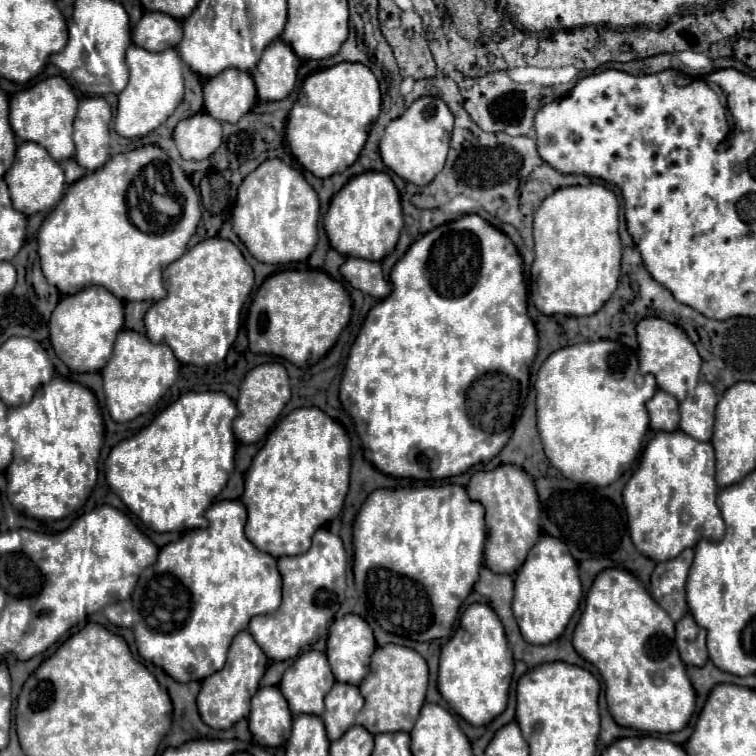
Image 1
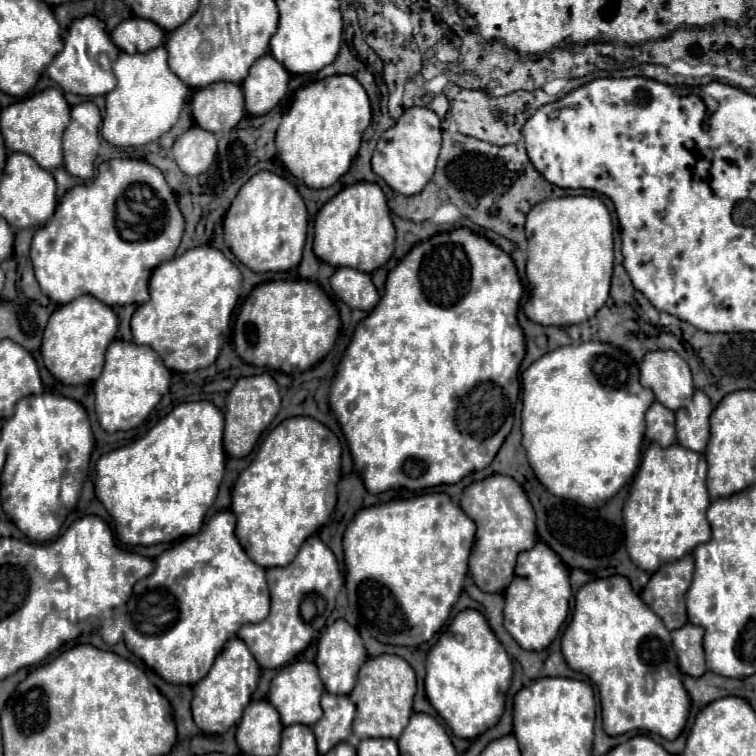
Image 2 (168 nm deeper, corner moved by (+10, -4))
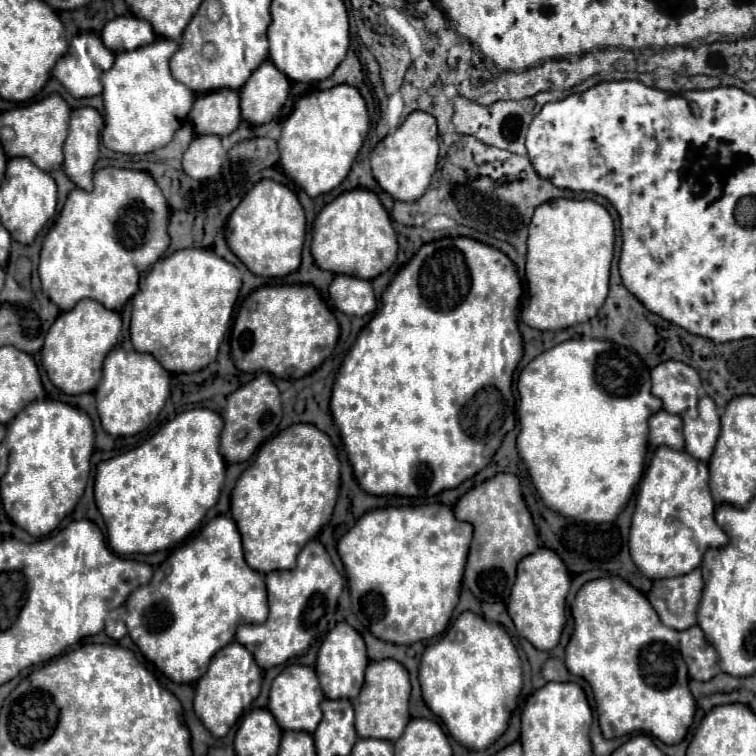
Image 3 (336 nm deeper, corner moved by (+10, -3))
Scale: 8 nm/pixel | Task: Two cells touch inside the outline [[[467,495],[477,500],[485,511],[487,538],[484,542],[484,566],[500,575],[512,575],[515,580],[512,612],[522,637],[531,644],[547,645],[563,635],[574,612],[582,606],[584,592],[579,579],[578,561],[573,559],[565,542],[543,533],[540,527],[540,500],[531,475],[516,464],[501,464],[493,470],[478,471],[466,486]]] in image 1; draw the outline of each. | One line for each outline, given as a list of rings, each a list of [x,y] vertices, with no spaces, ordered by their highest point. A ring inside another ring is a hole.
[[[501,464],[493,470],[475,472],[466,489],[471,500],[484,506],[487,527],[484,566],[497,574],[513,576],[522,567],[530,548],[543,535],[540,500],[531,475],[516,464]]]
[[[543,533],[513,577],[515,594],[512,612],[522,637],[528,643],[538,645],[547,645],[558,639],[585,598],[579,579],[578,561],[571,556],[567,544]]]

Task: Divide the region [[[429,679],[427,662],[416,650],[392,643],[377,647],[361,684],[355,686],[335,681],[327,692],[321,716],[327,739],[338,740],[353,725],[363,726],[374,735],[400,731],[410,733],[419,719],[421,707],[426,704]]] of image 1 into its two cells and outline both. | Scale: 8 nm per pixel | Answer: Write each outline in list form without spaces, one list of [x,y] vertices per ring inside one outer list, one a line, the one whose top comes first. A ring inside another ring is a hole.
[[[392,643],[377,647],[371,656],[368,674],[358,684],[364,706],[356,715],[356,725],[374,735],[400,731],[410,733],[419,719],[421,707],[426,704],[429,679],[427,662],[416,650]]]
[[[335,681],[324,699],[321,716],[327,739],[338,740],[351,726],[356,725],[356,715],[363,706],[364,698],[358,686]]]

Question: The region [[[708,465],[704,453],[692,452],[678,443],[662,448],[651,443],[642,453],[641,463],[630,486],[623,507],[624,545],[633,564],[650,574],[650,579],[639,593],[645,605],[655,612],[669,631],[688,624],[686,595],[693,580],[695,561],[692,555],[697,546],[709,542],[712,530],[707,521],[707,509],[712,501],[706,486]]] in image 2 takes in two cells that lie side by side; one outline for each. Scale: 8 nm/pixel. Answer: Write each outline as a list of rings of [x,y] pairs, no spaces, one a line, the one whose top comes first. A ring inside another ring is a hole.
[[[651,443],[642,453],[641,463],[630,486],[623,507],[624,545],[633,564],[650,575],[664,564],[677,562],[692,554],[697,546],[709,542],[712,530],[707,521],[707,509],[712,501],[706,486],[708,465],[704,453],[692,452],[678,443],[662,448]]]
[[[692,554],[664,564],[650,575],[648,584],[639,593],[645,605],[661,618],[669,631],[688,624],[686,595],[693,580],[694,567]]]

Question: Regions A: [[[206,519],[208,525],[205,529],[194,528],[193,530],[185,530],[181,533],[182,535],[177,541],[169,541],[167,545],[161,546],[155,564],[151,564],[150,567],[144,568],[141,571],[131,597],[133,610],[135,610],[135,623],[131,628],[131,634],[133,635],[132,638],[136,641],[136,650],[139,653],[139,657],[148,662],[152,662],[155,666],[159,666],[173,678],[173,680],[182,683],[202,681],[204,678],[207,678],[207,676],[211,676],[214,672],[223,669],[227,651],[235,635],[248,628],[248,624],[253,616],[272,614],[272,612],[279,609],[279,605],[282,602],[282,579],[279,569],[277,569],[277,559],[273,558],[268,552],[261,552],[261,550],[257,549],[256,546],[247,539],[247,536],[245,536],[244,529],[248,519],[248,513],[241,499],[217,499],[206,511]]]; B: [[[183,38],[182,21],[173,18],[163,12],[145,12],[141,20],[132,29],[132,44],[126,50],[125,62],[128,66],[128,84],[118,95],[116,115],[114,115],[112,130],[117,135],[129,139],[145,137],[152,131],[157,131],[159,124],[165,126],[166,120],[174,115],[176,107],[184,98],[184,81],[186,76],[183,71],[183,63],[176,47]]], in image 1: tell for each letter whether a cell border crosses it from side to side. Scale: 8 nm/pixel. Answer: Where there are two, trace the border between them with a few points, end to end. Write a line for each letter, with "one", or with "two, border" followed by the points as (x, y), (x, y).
A: one
B: two, border (132, 42), (149, 51), (161, 51), (166, 47), (175, 48)

